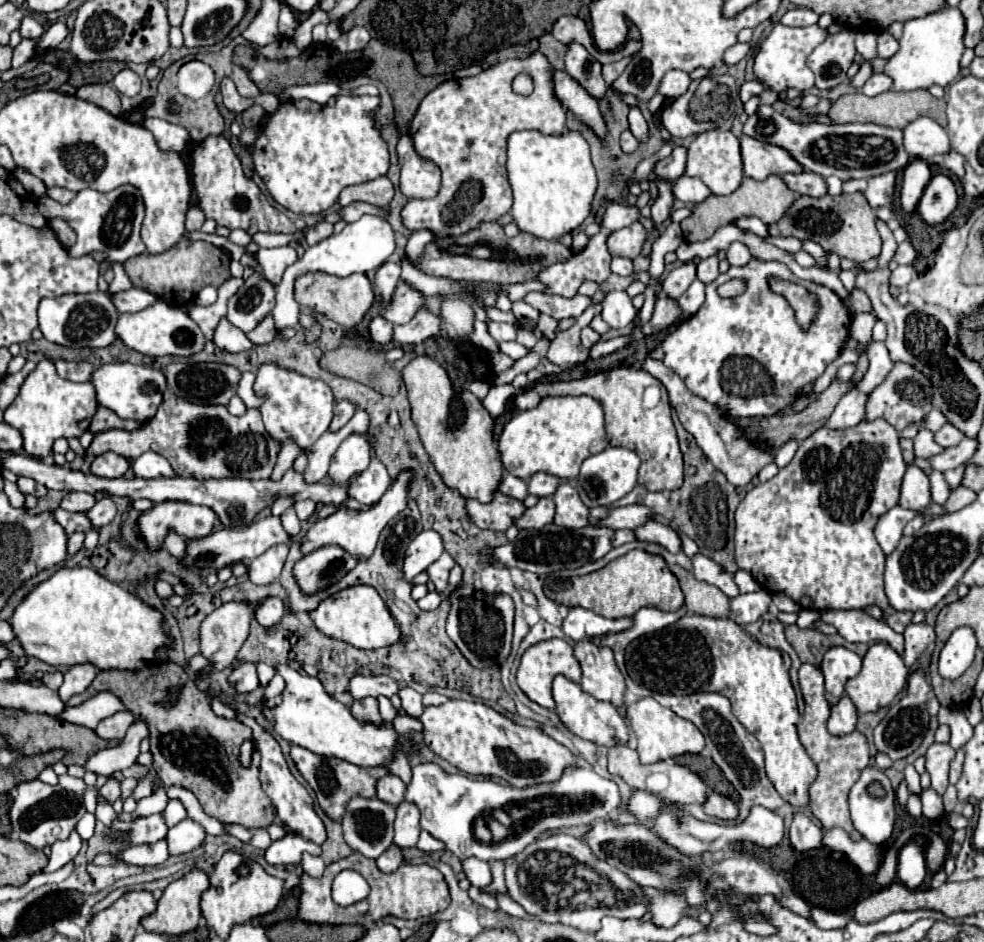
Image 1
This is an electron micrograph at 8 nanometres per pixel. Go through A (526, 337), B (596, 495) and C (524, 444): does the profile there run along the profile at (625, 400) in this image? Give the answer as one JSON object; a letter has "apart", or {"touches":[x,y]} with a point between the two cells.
{"A":"apart","B":{"touches":[634,453]},"C":{"touches":[573,395]}}

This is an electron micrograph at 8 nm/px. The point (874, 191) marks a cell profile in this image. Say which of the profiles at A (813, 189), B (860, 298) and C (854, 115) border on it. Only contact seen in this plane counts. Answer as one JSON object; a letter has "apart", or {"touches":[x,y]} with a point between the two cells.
{"A":"apart","B":"apart","C":"apart"}

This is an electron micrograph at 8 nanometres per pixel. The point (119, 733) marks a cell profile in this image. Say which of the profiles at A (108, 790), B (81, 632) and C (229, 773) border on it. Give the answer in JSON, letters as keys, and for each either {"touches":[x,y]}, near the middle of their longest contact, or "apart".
{"A":"apart","B":"apart","C":{"touches":[131,712]}}

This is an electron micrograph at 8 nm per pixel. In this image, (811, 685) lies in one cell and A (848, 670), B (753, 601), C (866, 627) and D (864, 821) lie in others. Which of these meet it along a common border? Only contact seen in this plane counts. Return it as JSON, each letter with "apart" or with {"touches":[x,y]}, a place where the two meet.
{"A":{"touches":[824,686]},"B":"apart","C":"apart","D":{"touches":[848,806]}}

